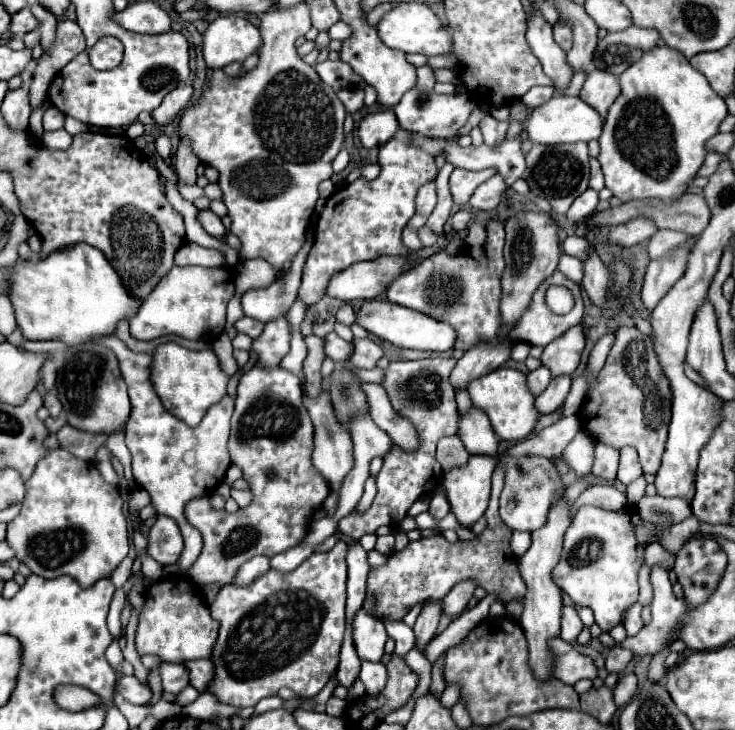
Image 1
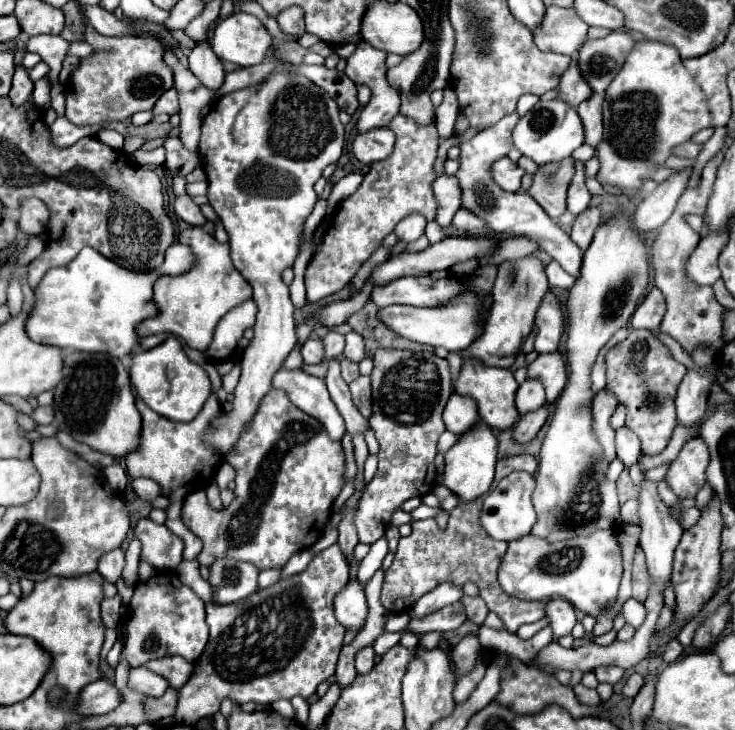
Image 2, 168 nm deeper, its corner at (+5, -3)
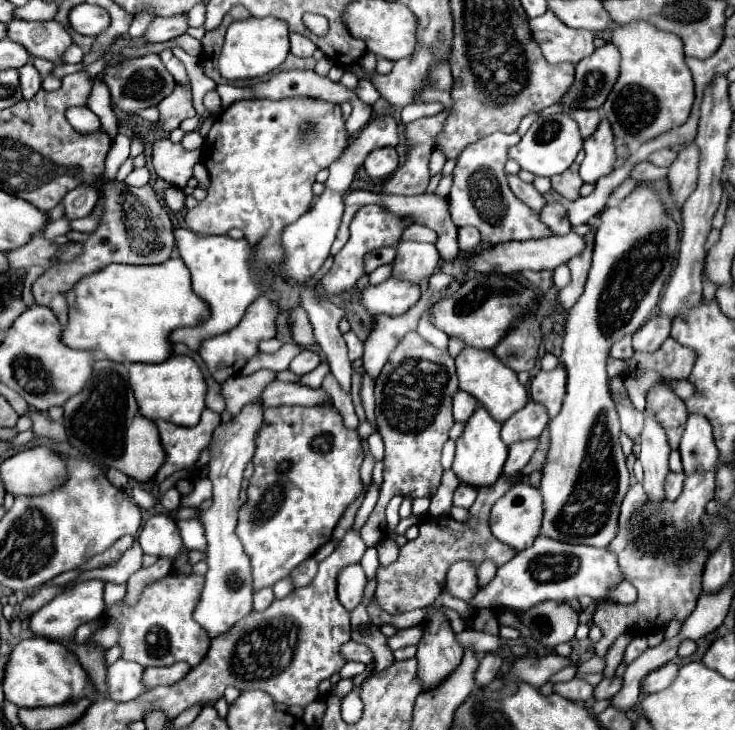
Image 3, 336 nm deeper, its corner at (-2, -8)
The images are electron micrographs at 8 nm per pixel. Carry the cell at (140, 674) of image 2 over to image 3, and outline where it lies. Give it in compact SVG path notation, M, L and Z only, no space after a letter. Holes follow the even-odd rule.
M117 660L107 670L107 684L111 700L131 702L145 694L149 688L143 688L143 666L127 660Z

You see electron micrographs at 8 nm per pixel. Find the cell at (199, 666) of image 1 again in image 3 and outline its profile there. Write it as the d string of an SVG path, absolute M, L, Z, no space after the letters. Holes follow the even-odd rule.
M177 662L173 666L165 668L145 668L143 684L149 688L155 686L173 686L173 682L179 682L183 676L187 676L191 666L187 662Z

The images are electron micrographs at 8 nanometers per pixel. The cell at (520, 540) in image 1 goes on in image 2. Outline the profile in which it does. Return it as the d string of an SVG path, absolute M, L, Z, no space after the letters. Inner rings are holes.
M612 529L596 531L590 537L572 537L560 543L548 543L540 537L526 535L520 541L510 541L498 569L498 583L508 595L524 601L562 597L592 617L598 617L604 605L616 599L620 579L622 555Z

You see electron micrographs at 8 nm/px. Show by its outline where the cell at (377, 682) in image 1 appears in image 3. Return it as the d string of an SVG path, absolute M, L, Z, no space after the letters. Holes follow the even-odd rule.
M347 642L343 646L343 656L347 660L355 660L355 662L363 662L363 664L373 664L371 648L367 648L365 644L359 644L359 642Z

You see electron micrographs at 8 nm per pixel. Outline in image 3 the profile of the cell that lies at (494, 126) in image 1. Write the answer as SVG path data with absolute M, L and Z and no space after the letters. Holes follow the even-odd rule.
M495 132L491 136L481 138L479 142L469 144L461 156L457 158L457 166L453 170L453 186L449 192L449 212L455 226L475 226L481 232L485 244L495 246L499 242L509 240L531 240L531 238L547 238L551 230L539 222L539 214L525 206L509 188L505 178L505 162L507 152L521 140L517 132L505 134Z

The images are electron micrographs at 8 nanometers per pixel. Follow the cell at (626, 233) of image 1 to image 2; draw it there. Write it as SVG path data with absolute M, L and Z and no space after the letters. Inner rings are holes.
M682 169L672 173L664 183L660 183L656 187L654 193L650 193L634 211L634 227L640 233L646 231L654 231L658 227L662 227L668 217L672 215L676 201L680 199L680 195L686 189L686 183L692 175L692 169Z

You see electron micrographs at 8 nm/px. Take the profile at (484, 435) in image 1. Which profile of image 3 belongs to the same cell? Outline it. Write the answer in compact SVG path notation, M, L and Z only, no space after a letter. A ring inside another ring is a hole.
M457 390L455 398L453 398L453 418L455 418L455 422L463 422L465 424L471 418L471 414L473 414L473 410L477 406L479 404L471 394L467 394L463 390Z

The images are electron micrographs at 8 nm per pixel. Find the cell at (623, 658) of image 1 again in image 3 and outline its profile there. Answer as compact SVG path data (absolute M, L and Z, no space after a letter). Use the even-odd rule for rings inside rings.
M619 676L603 678L603 680L597 684L597 688L595 688L595 700L613 698L621 688L623 688L623 678L619 678Z

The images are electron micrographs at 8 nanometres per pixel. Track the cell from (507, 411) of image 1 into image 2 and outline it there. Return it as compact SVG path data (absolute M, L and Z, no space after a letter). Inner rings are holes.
M464 359L462 371L460 371L458 379L454 381L454 389L456 389L456 393L472 397L478 403L478 413L480 413L482 421L488 423L492 429L500 429L500 431L510 429L520 419L520 415L516 413L516 405L514 405L514 395L516 395L518 383L510 369L488 367L478 359Z

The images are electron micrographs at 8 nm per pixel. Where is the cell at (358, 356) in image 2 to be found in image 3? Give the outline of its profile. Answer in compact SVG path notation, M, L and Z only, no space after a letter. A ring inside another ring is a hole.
M353 332L345 334L345 342L347 342L347 348L349 348L349 360L351 362L363 356L363 342Z

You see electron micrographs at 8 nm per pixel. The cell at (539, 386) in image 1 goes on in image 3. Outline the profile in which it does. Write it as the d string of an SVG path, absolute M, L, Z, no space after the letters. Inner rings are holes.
M529 400L523 410L513 414L503 424L501 438L505 444L513 444L513 442L519 442L525 438L537 438L545 430L547 422L549 422L547 410L543 410L543 406L539 406L539 402Z

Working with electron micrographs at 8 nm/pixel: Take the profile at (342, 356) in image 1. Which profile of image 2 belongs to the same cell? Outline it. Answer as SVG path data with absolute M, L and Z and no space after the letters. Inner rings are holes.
M308 339L300 349L304 363L320 363L324 359L324 347L318 339Z

